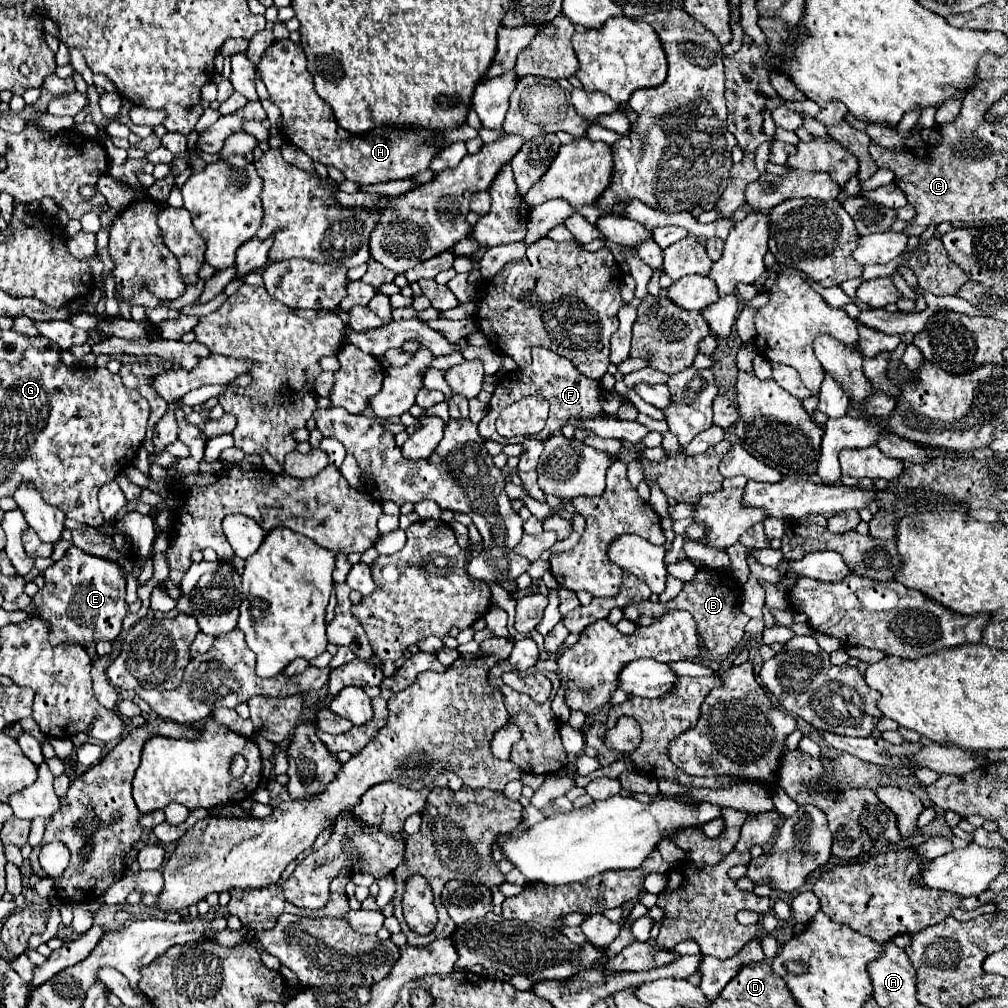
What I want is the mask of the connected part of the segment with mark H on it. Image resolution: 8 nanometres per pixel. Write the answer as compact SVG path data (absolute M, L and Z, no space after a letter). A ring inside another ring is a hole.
M291 40L273 42L263 52L259 60L259 76L271 94L271 102L275 102L281 110L281 132L287 134L287 138L297 148L307 152L313 162L339 168L347 180L359 184L379 184L397 178L413 178L419 172L427 170L431 158L439 154L439 150L443 150L443 146L435 144L439 134L423 128L413 130L397 126L377 126L365 136L343 130L335 122L331 106L323 98L319 98L313 88L313 78L307 70L303 48L299 44L293 44Z

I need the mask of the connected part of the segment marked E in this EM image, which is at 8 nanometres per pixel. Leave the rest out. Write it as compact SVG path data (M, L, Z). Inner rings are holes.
M77 546L67 548L63 560L43 572L45 586L33 596L39 616L51 624L51 644L79 642L89 646L99 640L115 640L121 634L121 622L127 612L125 604L125 574L119 564L91 556Z

